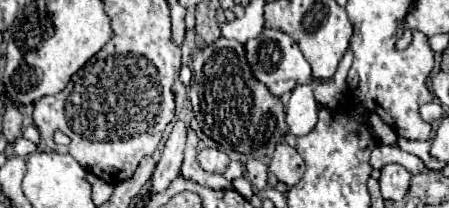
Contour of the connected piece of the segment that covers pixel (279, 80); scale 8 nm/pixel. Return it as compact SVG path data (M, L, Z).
M264 29L260 37L250 39L244 43L246 49L246 59L248 65L252 67L252 73L256 75L256 79L260 83L264 83L272 95L282 97L284 93L292 91L296 85L300 83L308 83L308 79L312 79L312 71L308 61L304 59L304 55L300 53L300 49L296 47L296 43L282 31L276 29Z

